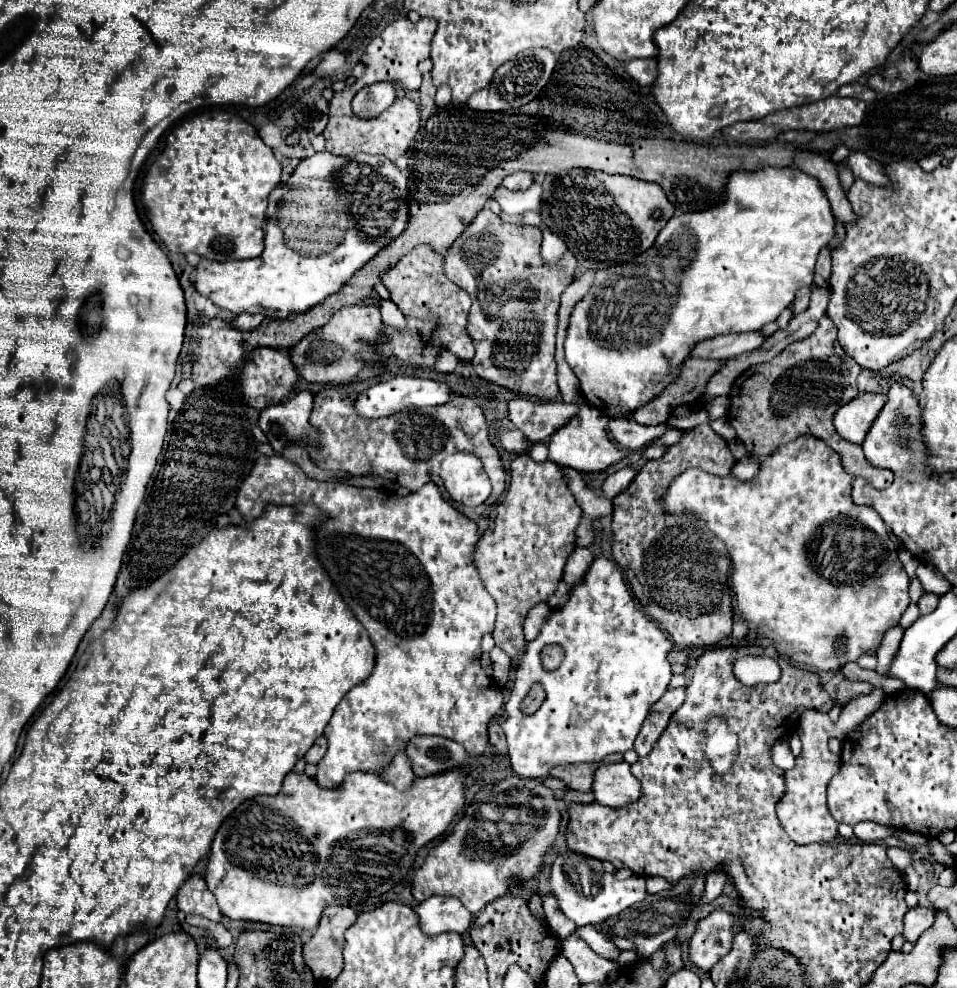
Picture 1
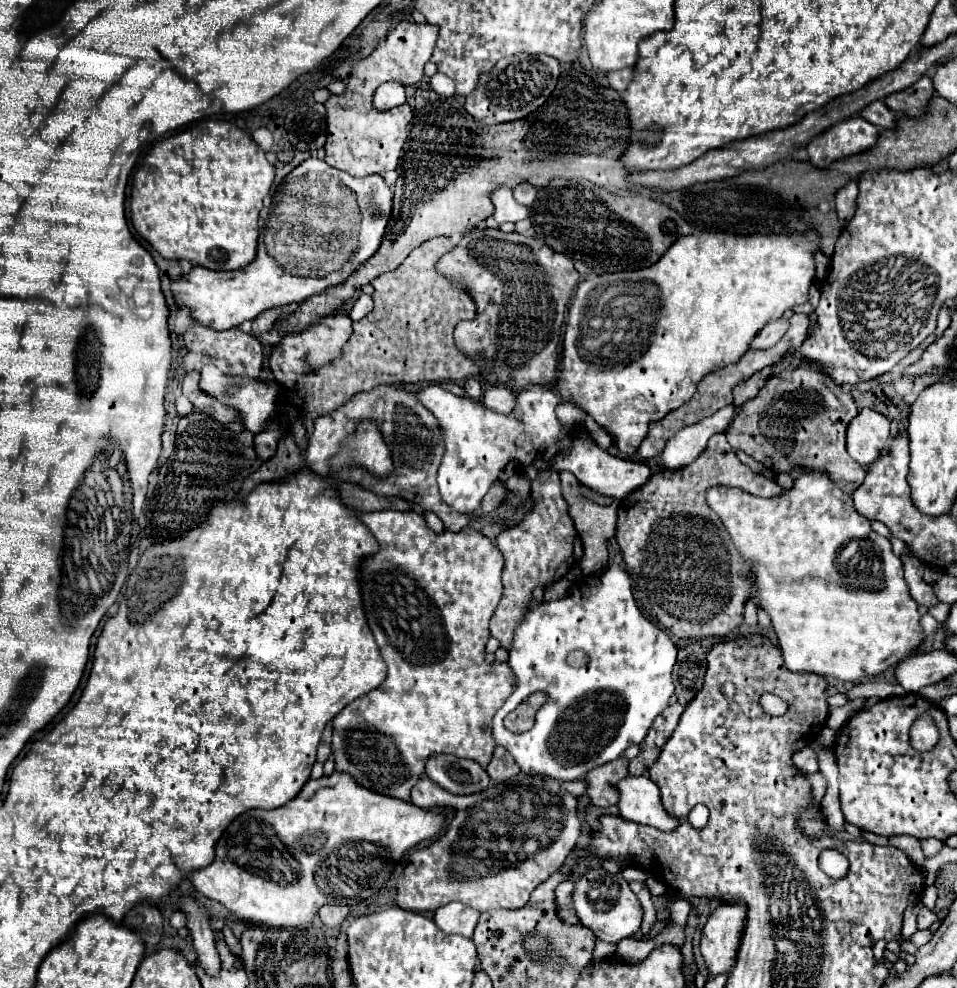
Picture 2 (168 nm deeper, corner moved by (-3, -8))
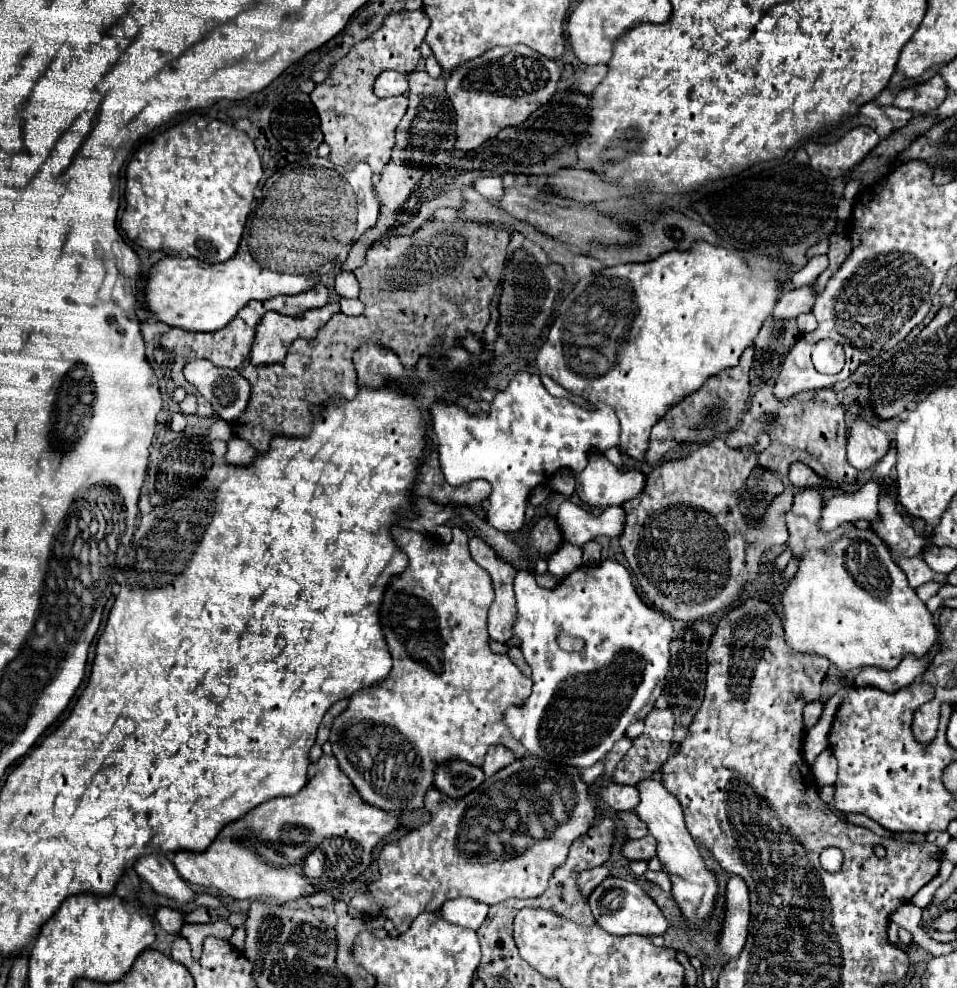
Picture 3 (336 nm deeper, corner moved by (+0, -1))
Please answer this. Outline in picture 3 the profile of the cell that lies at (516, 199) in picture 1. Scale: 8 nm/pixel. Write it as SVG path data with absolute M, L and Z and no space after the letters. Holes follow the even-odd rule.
M477 177L473 181L473 187L487 199L487 201L497 201L503 195L503 183L501 177Z

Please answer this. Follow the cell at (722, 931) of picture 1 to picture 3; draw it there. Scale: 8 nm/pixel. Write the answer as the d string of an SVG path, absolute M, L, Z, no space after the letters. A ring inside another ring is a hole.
M731 875L727 883L727 911L719 939L719 949L737 957L745 945L749 929L749 889L739 875Z

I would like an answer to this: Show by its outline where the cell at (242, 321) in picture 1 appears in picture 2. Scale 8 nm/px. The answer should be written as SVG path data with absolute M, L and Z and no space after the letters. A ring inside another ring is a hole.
M272 308L272 310L262 312L262 316L258 316L258 318L252 322L252 334L254 334L254 336L260 336L260 334L272 330L274 322L276 322L278 318L282 318L284 314L286 314L284 308Z

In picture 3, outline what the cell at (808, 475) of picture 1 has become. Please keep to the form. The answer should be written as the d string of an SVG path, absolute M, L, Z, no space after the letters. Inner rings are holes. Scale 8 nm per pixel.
M803 489L793 497L793 507L787 511L789 541L787 547L793 555L801 557L799 571L789 583L783 595L783 629L789 647L801 653L815 653L827 657L841 671L853 671L863 667L895 669L903 657L913 655L917 659L925 657L927 651L937 641L937 627L933 613L917 597L915 589L909 587L907 575L891 559L881 539L871 529L855 529L853 523L845 523L831 533L819 531L817 523L821 517L823 501L817 489Z

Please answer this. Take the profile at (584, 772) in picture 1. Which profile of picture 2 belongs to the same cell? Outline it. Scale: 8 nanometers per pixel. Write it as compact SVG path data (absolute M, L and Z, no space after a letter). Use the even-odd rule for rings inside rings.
M618 758L586 774L586 794L594 806L608 808L618 802L616 784L628 774L628 760Z

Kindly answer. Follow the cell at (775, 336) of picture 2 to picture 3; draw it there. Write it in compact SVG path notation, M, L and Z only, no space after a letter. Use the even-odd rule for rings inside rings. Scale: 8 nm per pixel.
M807 283L803 287L789 291L789 293L783 293L775 305L773 315L777 319L791 319L791 317L797 317L801 313L809 313L815 305L815 295L817 295L815 283Z

